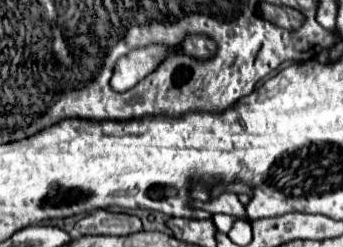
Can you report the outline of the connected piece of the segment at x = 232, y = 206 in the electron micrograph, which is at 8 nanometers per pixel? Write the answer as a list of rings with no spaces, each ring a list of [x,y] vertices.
[[[222,193],[218,199],[214,199],[214,201],[210,202],[194,200],[192,201],[191,206],[193,208],[208,211],[208,213],[211,213],[212,215],[218,213],[232,215],[232,217],[242,217],[242,215],[246,215],[244,205],[240,203],[240,199],[238,199],[236,193]]]

